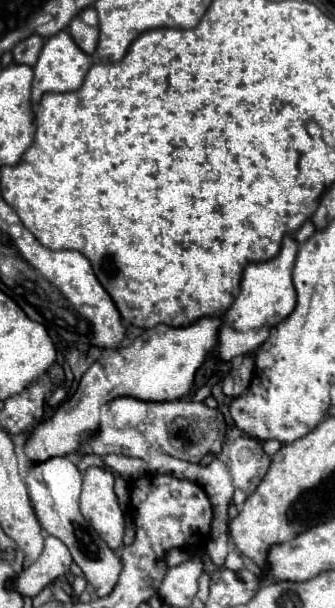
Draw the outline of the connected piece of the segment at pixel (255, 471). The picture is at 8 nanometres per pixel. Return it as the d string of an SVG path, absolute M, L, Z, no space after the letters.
M238 438L230 448L230 474L234 486L252 494L262 482L270 458L264 454L262 444L254 438Z

